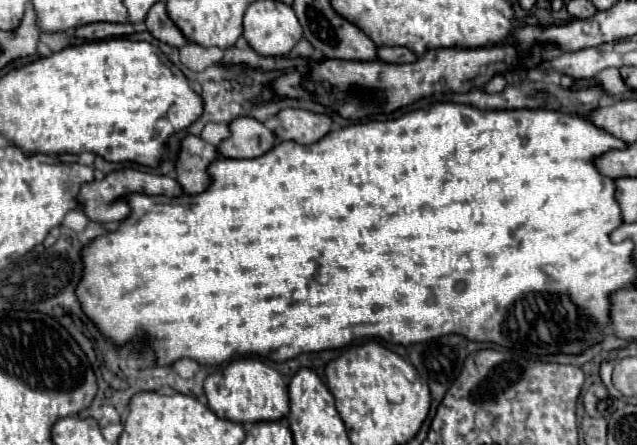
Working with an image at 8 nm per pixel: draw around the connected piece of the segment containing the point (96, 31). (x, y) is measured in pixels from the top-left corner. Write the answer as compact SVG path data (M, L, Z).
M89 23L77 29L77 37L85 37L87 41L123 37L131 33L135 33L135 27L131 23Z

